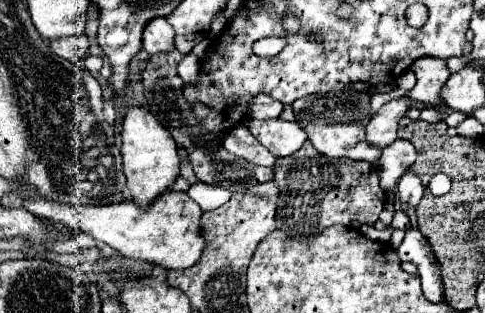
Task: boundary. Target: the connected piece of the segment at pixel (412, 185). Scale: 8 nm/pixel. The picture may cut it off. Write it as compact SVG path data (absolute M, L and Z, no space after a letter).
M406 173L400 181L398 181L398 189L396 189L396 197L402 205L410 205L410 207L416 207L422 199L422 193L424 193L424 185L422 181L414 175L414 173Z

